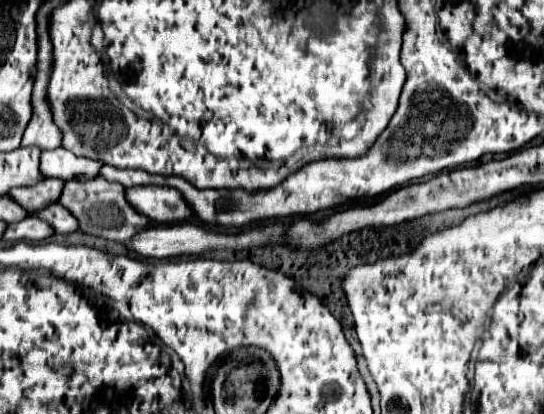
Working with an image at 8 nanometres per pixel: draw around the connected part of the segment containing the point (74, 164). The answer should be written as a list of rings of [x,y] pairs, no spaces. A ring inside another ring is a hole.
[[[56,148],[40,154],[40,172],[44,178],[66,180],[92,180],[98,176],[102,162],[80,158],[66,148]]]

